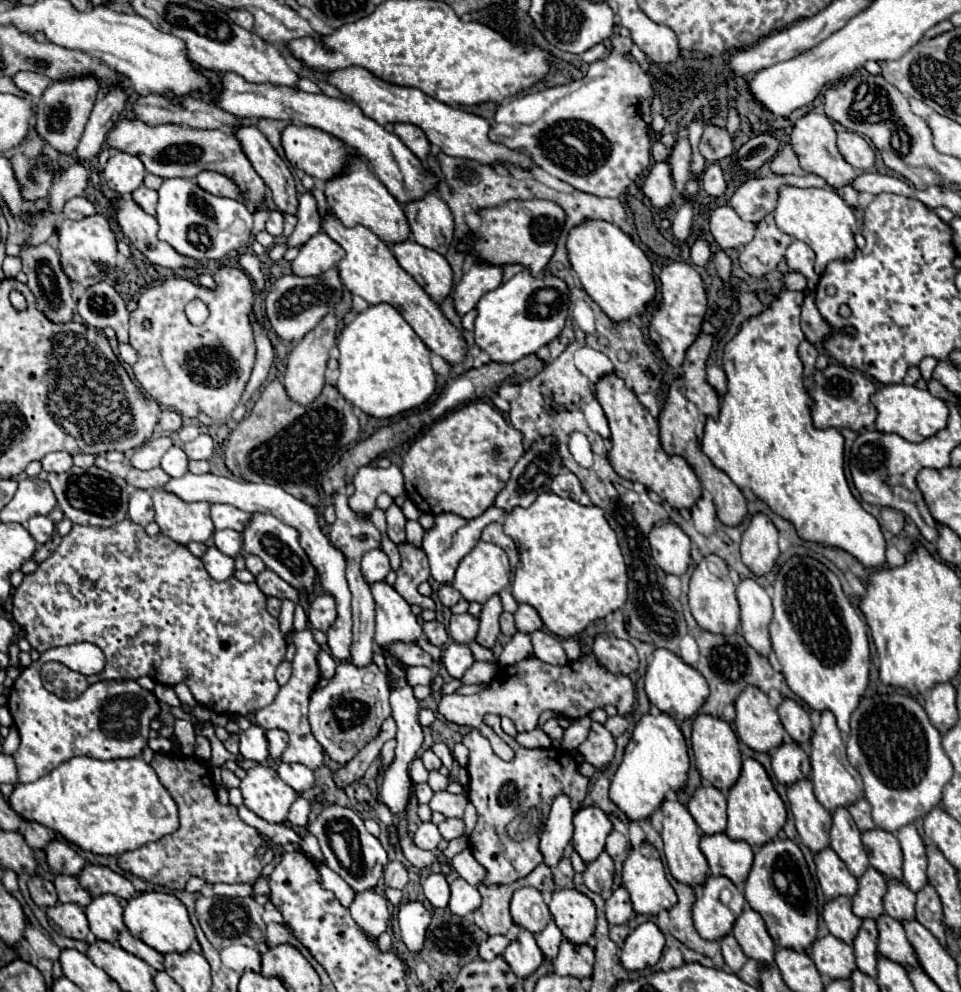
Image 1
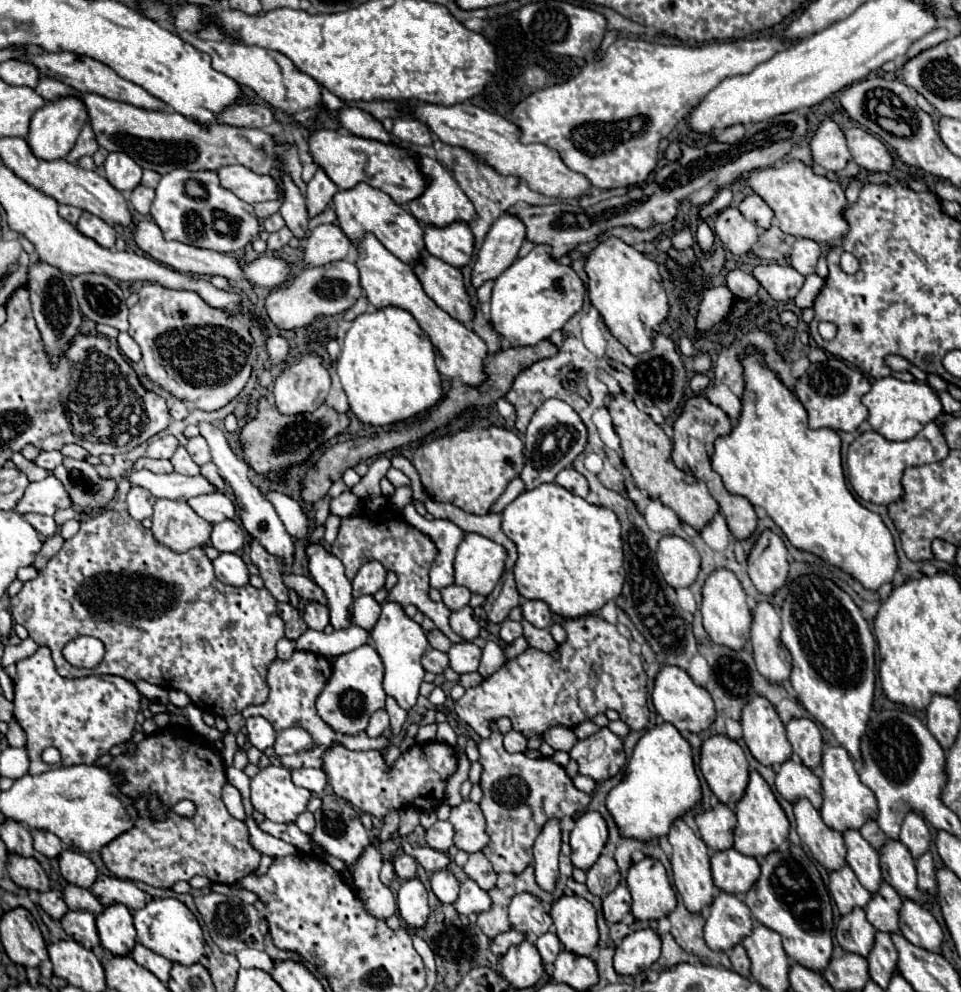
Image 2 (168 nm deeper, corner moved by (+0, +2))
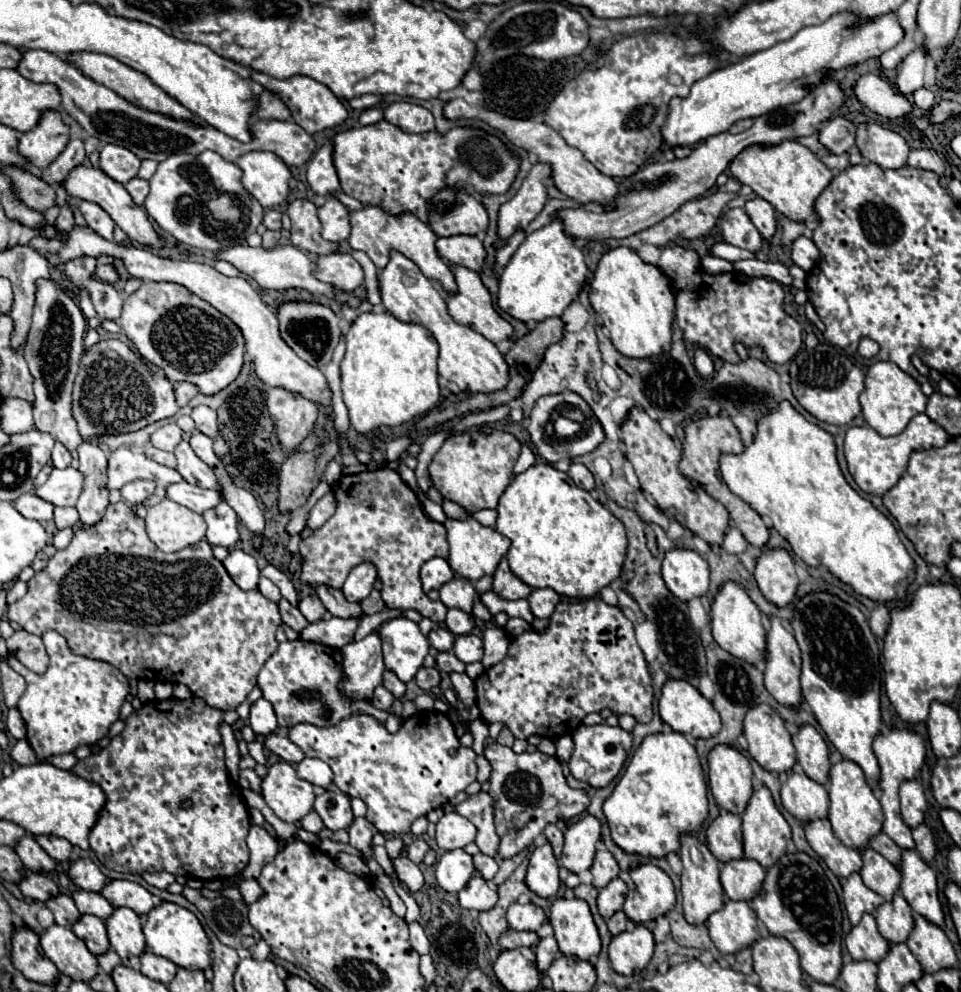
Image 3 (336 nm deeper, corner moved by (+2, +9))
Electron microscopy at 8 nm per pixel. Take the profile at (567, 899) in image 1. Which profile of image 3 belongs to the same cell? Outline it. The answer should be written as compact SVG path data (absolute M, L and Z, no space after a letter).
M556 898L550 910L550 924L564 956L590 960L600 954L600 936L584 900Z

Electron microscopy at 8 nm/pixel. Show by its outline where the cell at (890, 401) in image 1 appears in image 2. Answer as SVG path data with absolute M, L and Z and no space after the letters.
M884 377L874 381L872 389L862 397L862 403L870 411L868 421L872 429L890 441L912 439L920 431L920 425L936 421L944 413L940 397L926 383L918 383L918 381L904 383L894 377Z

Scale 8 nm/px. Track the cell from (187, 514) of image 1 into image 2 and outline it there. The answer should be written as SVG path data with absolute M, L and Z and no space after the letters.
M156 499L152 515L152 533L156 541L164 543L176 553L208 543L212 525L202 519L186 501Z

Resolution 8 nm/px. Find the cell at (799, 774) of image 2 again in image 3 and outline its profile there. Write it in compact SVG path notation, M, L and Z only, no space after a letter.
M790 772L782 784L782 806L802 824L828 816L828 792L806 774Z

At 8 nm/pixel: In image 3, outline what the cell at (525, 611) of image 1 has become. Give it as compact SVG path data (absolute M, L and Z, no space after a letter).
M538 588L528 596L528 602L536 618L550 618L556 604L560 602L560 596L552 588Z

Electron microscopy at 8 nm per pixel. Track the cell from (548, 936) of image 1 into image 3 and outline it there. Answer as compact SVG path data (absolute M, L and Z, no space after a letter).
M550 936L550 938L542 938L542 940L538 942L538 946L534 948L534 952L536 952L536 966L538 966L540 972L546 972L548 966L552 964L552 960L554 960L556 956L560 956L558 944L556 944L556 940L554 940L552 936Z

